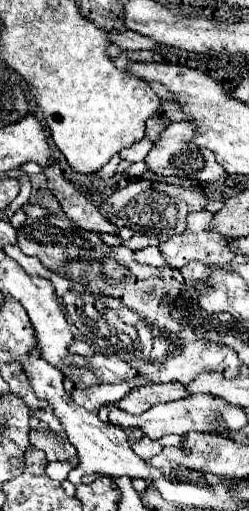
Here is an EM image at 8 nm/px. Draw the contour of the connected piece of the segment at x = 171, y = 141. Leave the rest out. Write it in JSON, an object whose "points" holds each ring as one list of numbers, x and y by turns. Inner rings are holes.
{"points":[[179,122,179,124,169,124,153,142,153,148,149,150,145,164,147,170,159,176,179,176,179,178,193,178,199,182,215,182,221,176,225,176,225,170,215,162,213,152,205,148,197,148,191,142,191,136,195,134,195,126,191,122]]}

